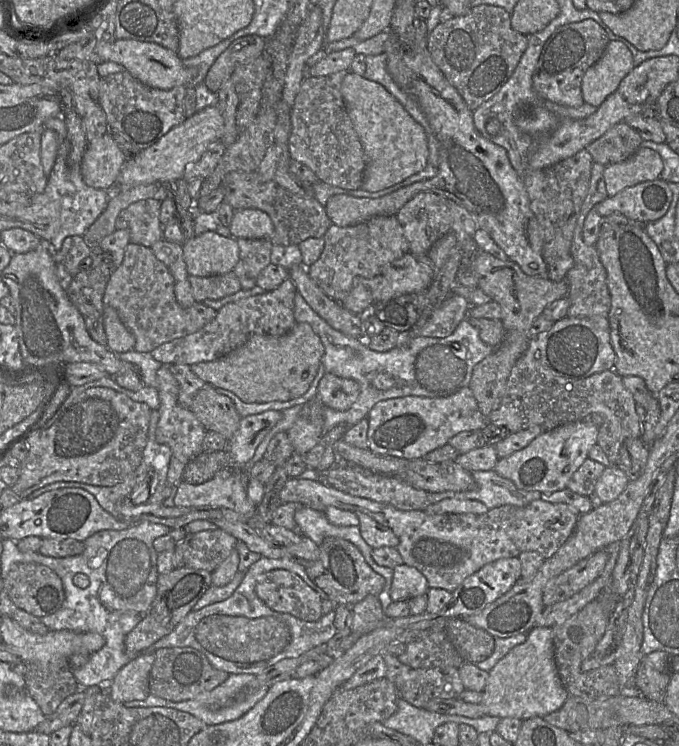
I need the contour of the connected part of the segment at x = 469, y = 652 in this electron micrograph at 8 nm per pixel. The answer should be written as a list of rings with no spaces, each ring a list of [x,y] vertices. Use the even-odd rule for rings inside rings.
[[[449,618],[444,631],[465,663],[482,662],[493,653],[494,637],[463,618]]]

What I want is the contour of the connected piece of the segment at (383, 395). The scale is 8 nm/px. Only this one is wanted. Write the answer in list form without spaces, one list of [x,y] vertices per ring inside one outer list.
[[[297,290],[294,296],[294,318],[296,323],[310,324],[320,337],[324,346],[322,364],[326,373],[355,380],[360,386],[359,397],[349,409],[339,411],[323,407],[323,434],[337,425],[355,425],[382,400],[404,396],[450,396],[469,386],[474,367],[495,349],[481,340],[478,330],[465,318],[447,337],[413,336],[408,343],[401,343],[389,351],[377,352],[367,346],[366,340],[349,337],[332,328]]]

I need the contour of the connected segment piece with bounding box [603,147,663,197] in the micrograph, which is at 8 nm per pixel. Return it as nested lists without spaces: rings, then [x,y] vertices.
[[[640,147],[627,160],[606,166],[604,180],[608,197],[639,183],[660,178],[663,160],[654,150]]]

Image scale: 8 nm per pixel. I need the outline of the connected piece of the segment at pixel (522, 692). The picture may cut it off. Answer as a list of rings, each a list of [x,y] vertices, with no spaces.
[[[534,626],[523,644],[512,648],[488,672],[480,703],[484,716],[517,718],[522,721],[559,710],[569,697],[558,674],[554,660],[552,628]]]

